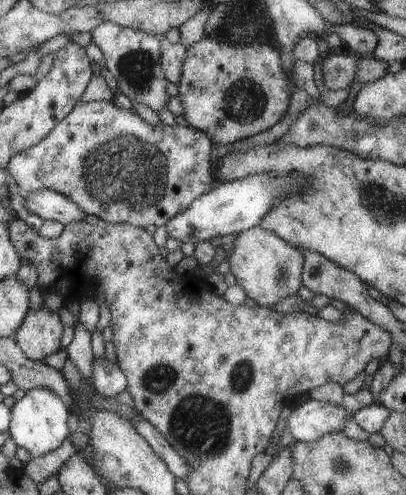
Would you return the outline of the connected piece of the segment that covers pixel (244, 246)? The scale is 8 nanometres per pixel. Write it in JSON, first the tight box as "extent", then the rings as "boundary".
{"extent":[227,226,304,307],"boundary":[[[254,226],[239,233],[233,241],[233,250],[227,257],[230,271],[245,294],[258,306],[273,307],[284,298],[297,294],[301,285],[304,258],[300,248],[291,246],[278,235]]]}

